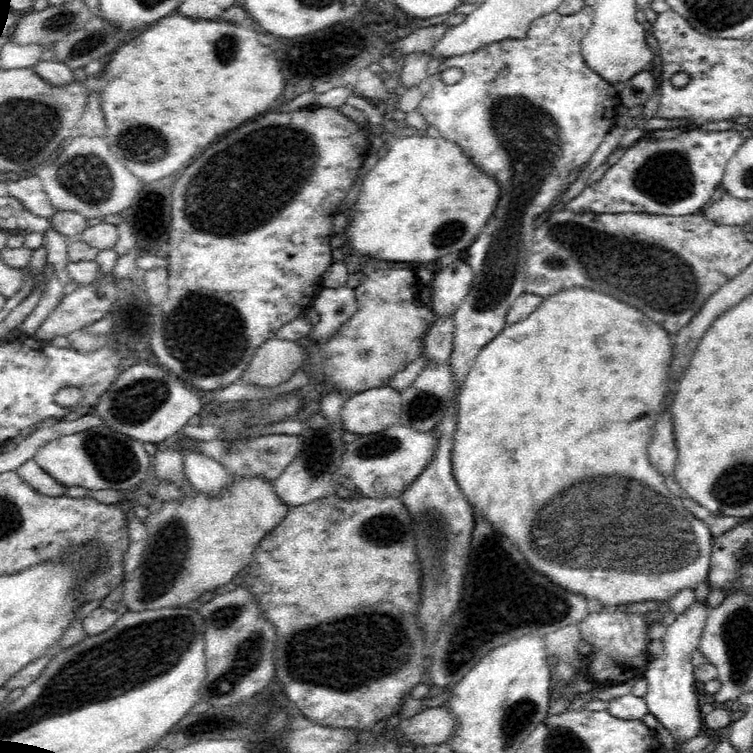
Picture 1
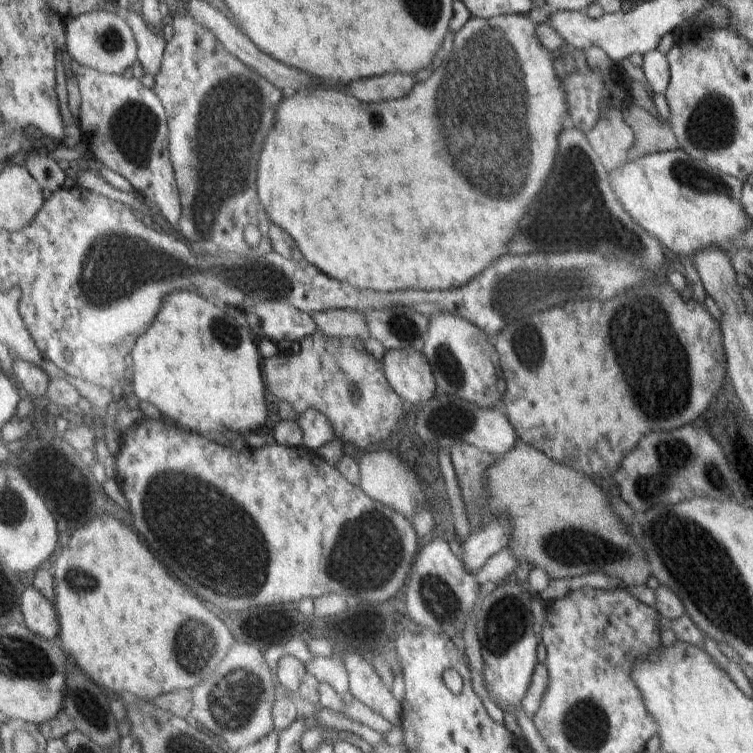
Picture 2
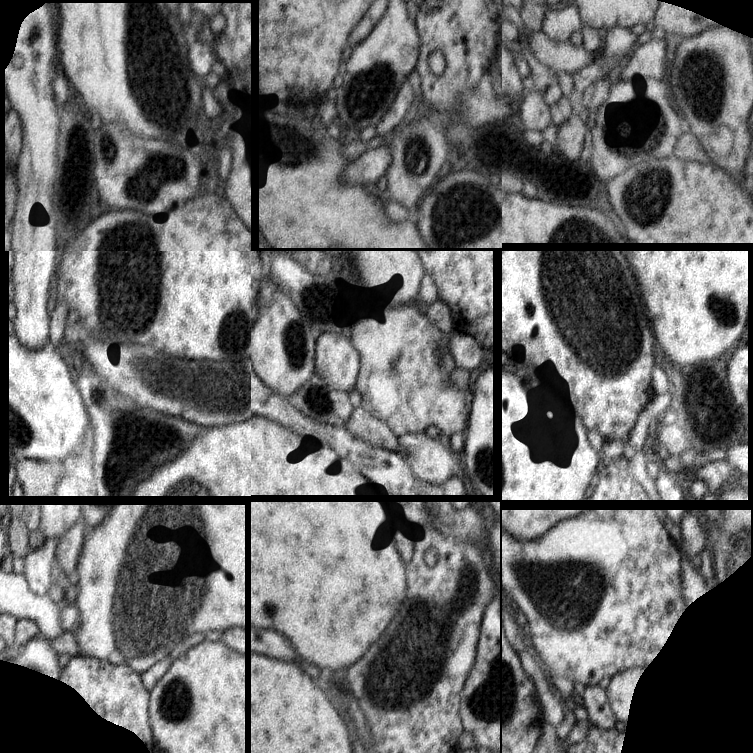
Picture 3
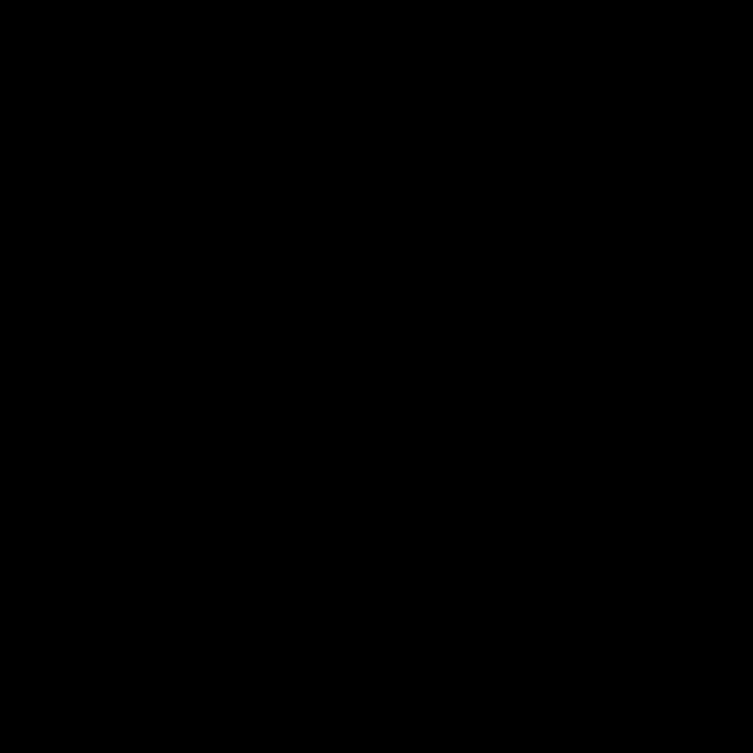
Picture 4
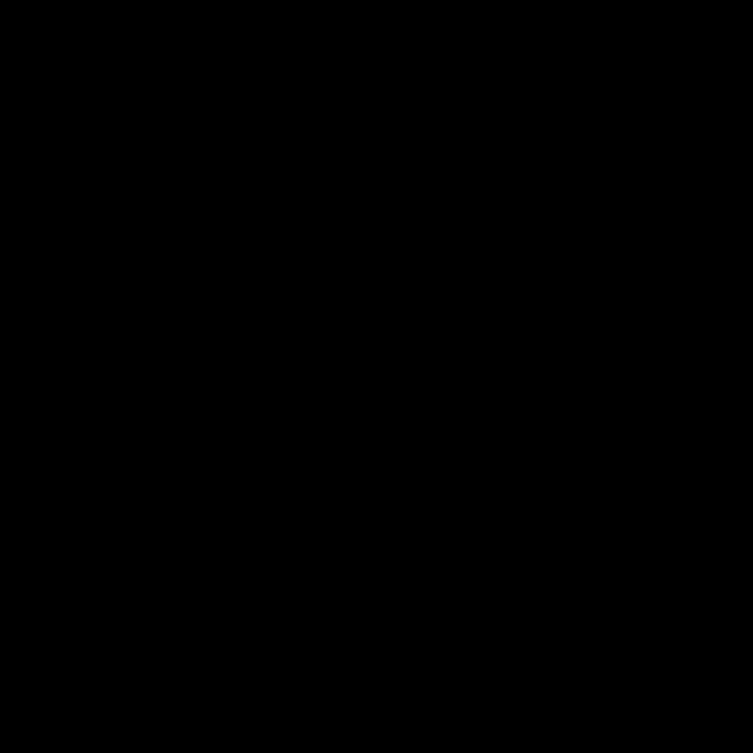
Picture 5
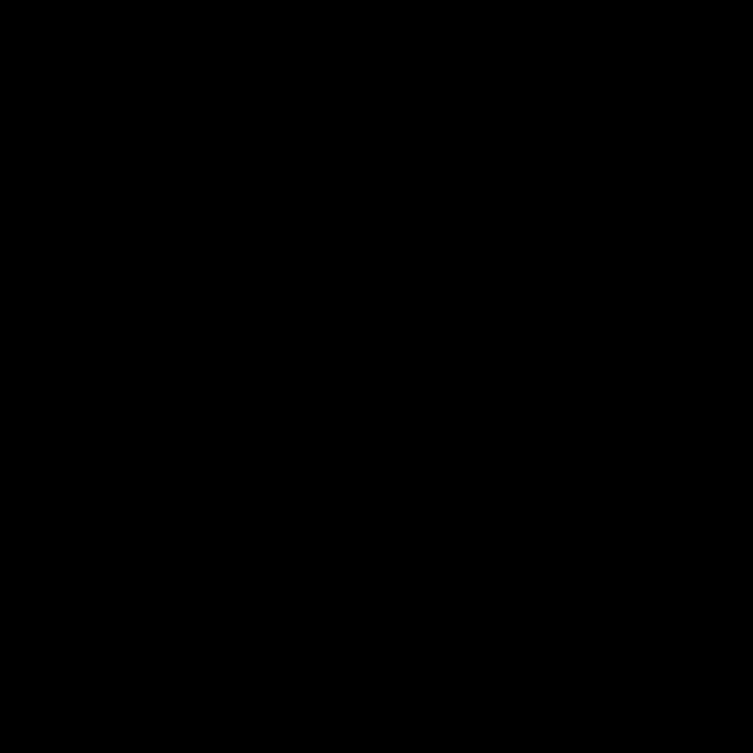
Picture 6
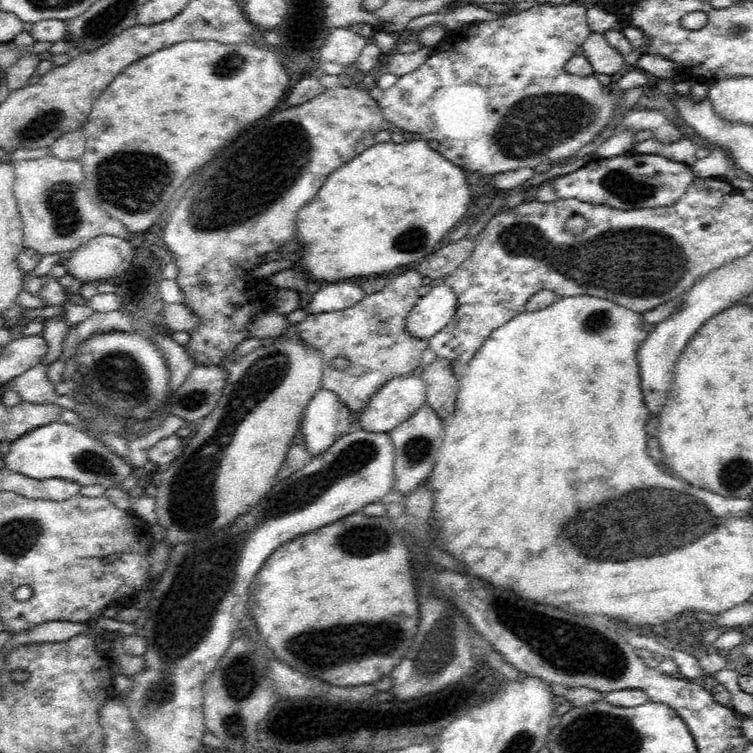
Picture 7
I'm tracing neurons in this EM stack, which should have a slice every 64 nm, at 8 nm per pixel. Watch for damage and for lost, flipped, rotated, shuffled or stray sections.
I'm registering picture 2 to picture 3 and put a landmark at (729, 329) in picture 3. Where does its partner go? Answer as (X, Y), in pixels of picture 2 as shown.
(66, 561)

